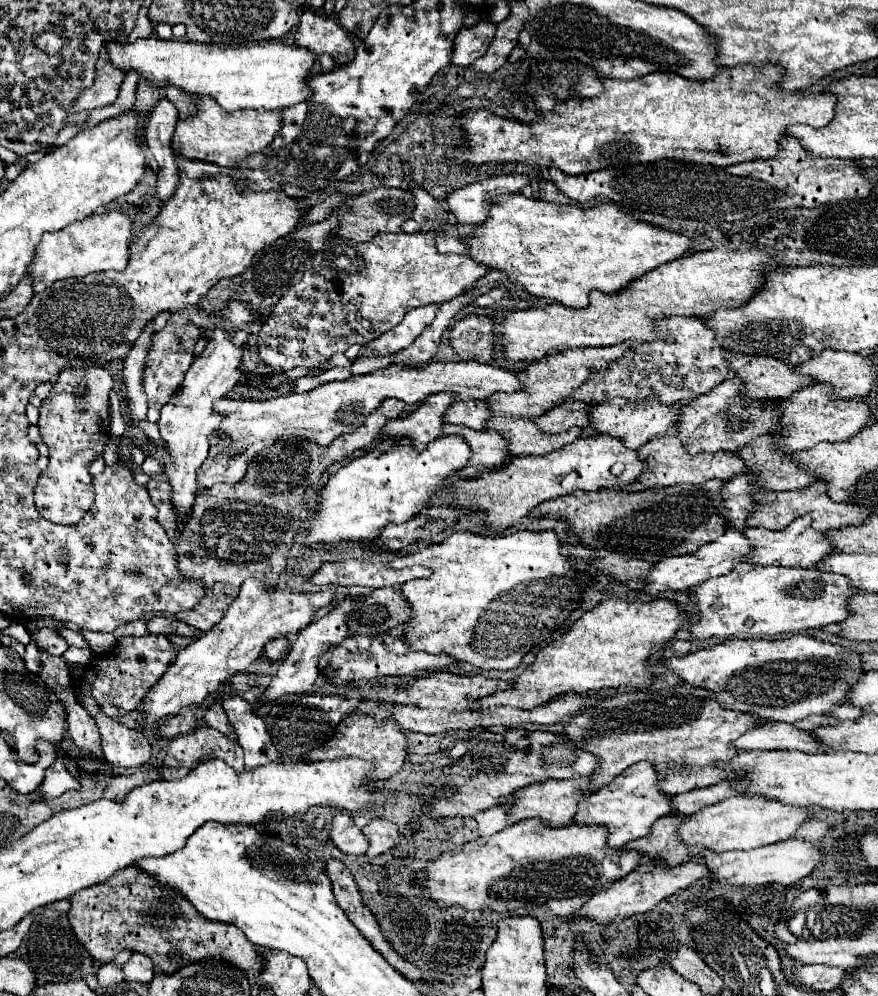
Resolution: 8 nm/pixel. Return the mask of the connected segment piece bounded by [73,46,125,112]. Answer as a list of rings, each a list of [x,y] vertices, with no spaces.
[[[103,46],[101,52],[99,52],[95,84],[87,92],[83,92],[83,96],[79,96],[73,112],[105,108],[109,104],[113,104],[113,100],[119,94],[119,88],[121,88],[123,80],[125,80],[125,72],[121,68],[117,68],[115,64],[111,64],[107,46]]]

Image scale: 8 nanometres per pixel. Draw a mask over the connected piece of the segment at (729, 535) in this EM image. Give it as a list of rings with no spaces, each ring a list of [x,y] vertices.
[[[733,526],[727,528],[727,532],[723,536],[719,536],[719,540],[705,544],[703,548],[699,548],[695,554],[687,554],[687,556],[669,556],[663,558],[661,562],[657,562],[657,566],[651,570],[651,574],[645,580],[645,592],[647,594],[659,594],[665,590],[685,590],[685,588],[693,588],[709,578],[715,576],[723,576],[727,572],[733,570],[733,562],[741,562],[741,560],[749,560],[751,552],[755,550],[755,546],[751,546],[751,542],[745,538],[743,532],[735,530]]]

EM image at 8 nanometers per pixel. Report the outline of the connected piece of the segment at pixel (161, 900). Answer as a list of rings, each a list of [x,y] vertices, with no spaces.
[[[137,866],[123,868],[123,872],[117,872],[111,880],[77,892],[71,898],[69,924],[77,940],[99,964],[107,964],[119,952],[131,950],[151,958],[155,970],[163,974],[173,974],[183,966],[207,958],[231,962],[249,980],[263,972],[263,958],[257,946],[251,944],[239,928],[207,920],[181,892],[163,886],[155,876],[141,872]]]

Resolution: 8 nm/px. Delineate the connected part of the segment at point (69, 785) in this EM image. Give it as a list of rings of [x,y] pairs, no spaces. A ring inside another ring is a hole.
[[[55,762],[45,770],[45,778],[37,788],[37,792],[41,798],[55,798],[55,796],[61,796],[65,790],[79,790],[79,788],[81,788],[79,776],[71,774],[63,766],[63,762]]]

